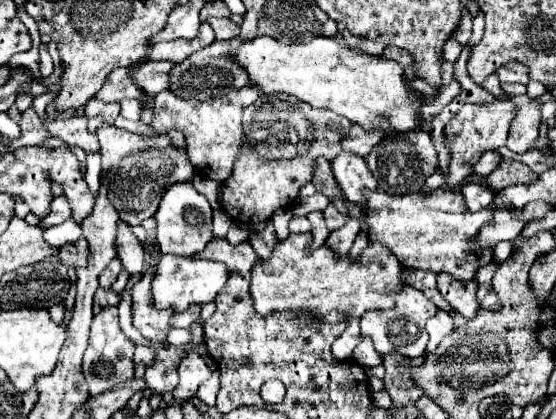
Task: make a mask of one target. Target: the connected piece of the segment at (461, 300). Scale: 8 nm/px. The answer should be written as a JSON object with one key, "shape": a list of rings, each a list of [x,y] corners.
{"shape":[[[449,273],[437,275],[437,289],[445,297],[445,301],[453,307],[455,313],[463,315],[465,319],[473,319],[477,315],[479,301],[475,297],[477,281],[457,281]]]}

